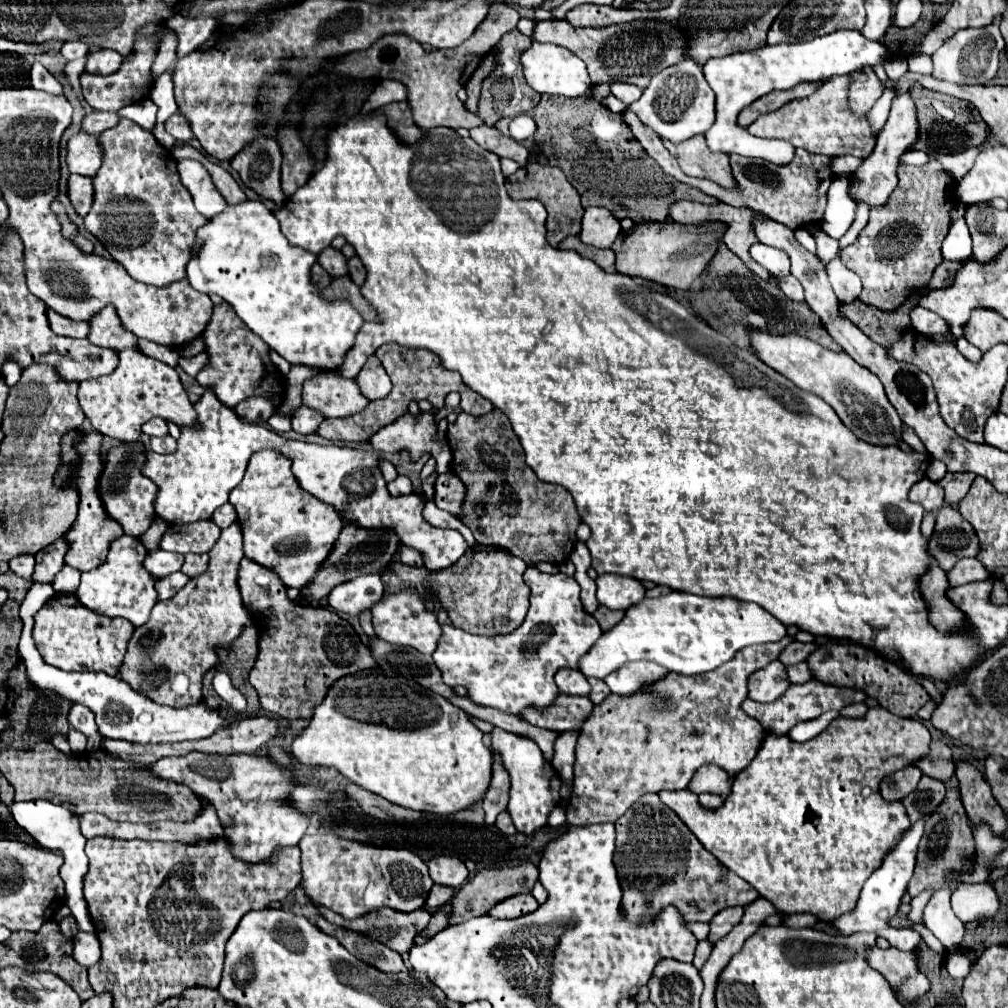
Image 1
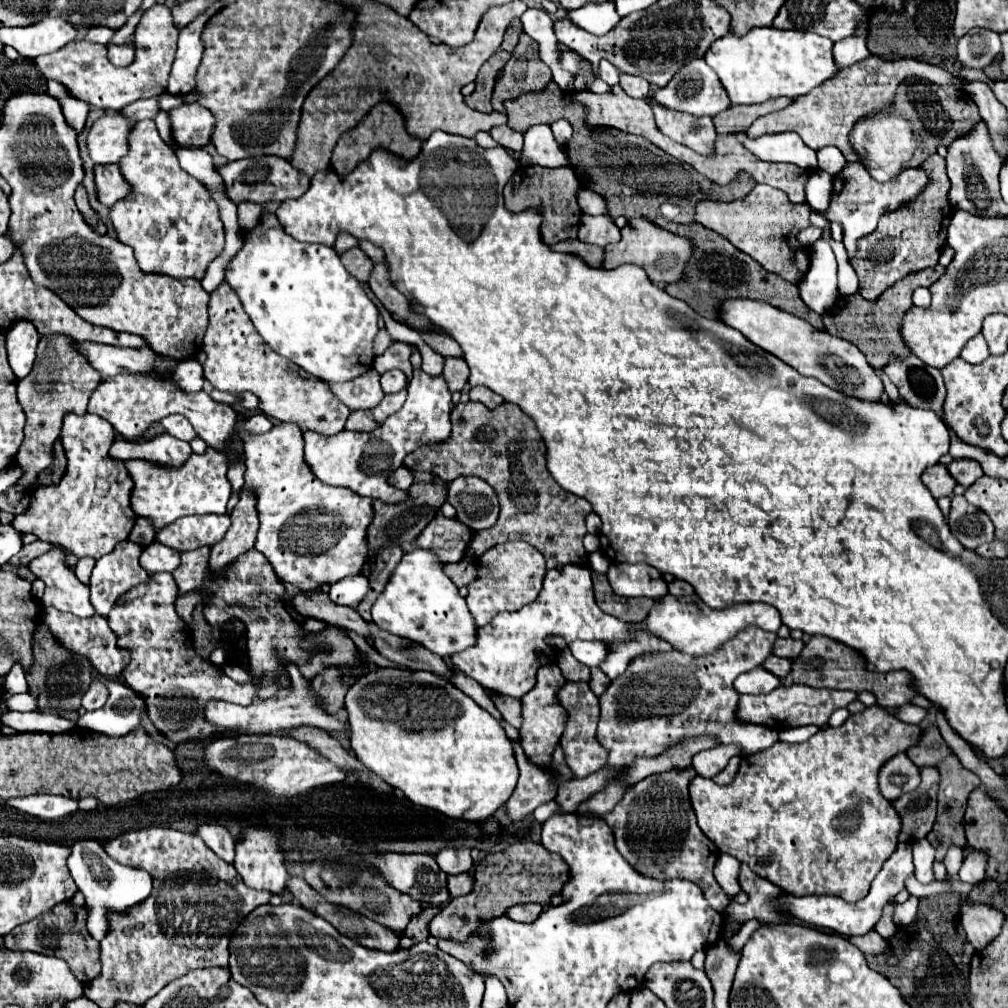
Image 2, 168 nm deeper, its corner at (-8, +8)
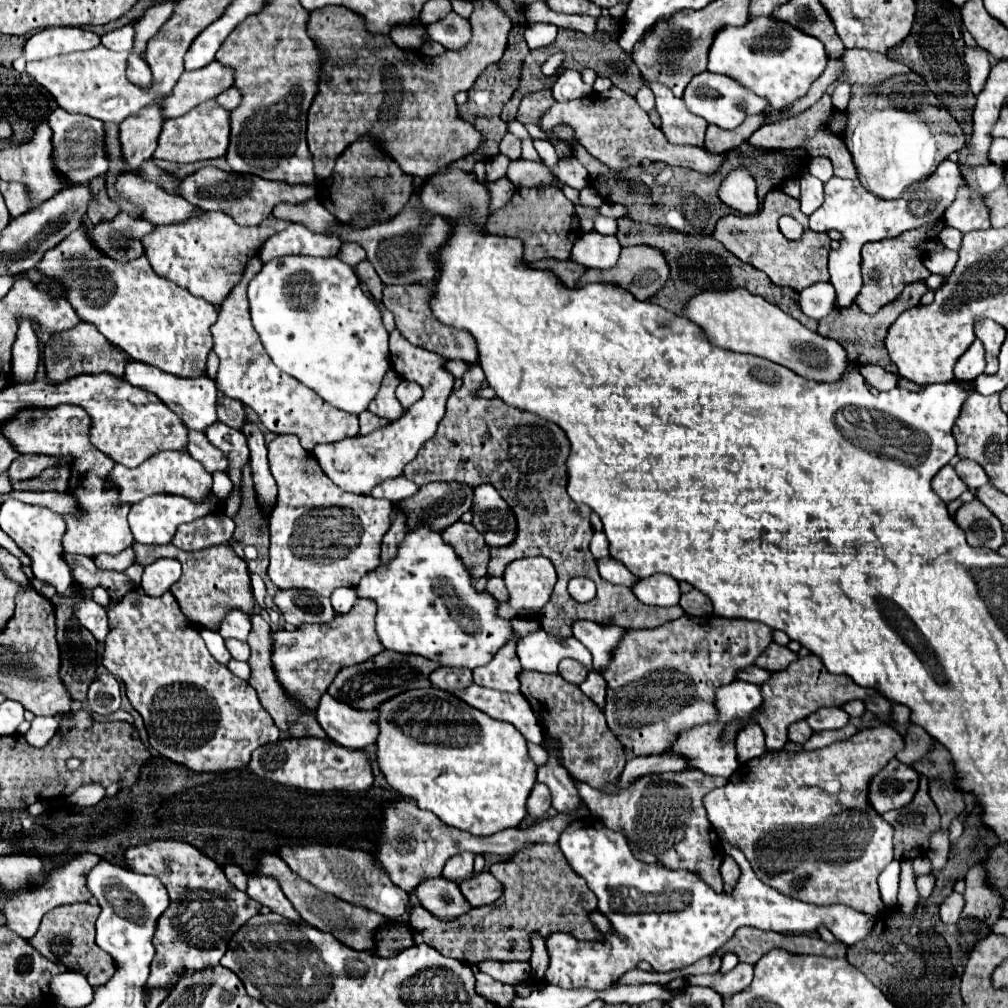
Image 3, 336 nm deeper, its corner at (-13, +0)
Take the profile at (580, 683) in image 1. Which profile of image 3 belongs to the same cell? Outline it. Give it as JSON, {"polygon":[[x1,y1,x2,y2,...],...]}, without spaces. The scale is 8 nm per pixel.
{"polygon":[[562,659,560,667,558,667,558,675,562,675,568,683,582,683,588,675,588,669,582,663,576,663,574,659]]}

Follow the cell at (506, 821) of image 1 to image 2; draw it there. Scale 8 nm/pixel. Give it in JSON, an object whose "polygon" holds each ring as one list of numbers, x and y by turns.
{"polygon":[[511,741,511,743,513,743,513,751,519,765,519,783,511,799,505,803,505,809,511,821,523,821,539,805,555,799,557,781,549,771,543,771,527,761,519,741]]}

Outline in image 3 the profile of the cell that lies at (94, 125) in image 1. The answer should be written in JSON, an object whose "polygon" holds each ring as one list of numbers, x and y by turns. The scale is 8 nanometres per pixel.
{"polygon":[[212,61,198,71,184,71,176,87,164,101,164,117,180,117,200,103,214,99,216,95,230,89,234,83,234,73,230,67]]}

